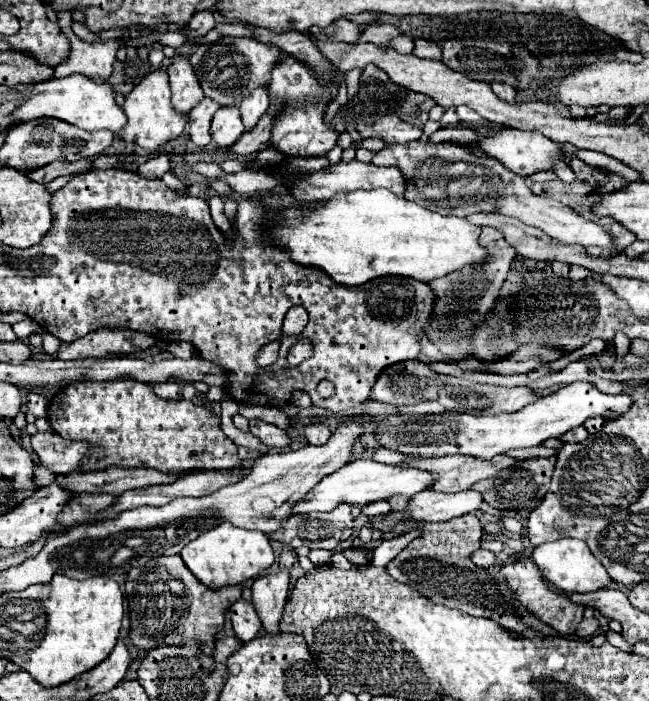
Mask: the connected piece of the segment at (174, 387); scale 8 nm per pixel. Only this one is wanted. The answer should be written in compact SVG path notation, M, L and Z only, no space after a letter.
M162 382L162 384L156 384L156 394L158 396L164 396L164 398L172 398L172 400L178 400L182 398L182 384L180 382Z

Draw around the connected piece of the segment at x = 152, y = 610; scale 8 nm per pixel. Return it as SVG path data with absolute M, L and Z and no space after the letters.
M158 556L144 568L132 568L124 584L130 610L130 638L138 648L156 648L196 640L202 644L200 662L204 670L212 670L214 634L224 626L224 612L242 596L242 586L224 586L220 590L206 588L186 568L180 556Z

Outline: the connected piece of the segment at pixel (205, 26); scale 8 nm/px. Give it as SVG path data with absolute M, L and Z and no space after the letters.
M202 10L202 12L196 12L192 16L192 20L188 22L188 28L190 28L190 36L188 36L188 44L194 42L194 38L198 36L204 36L208 30L212 30L216 24L214 20L214 14L210 10Z

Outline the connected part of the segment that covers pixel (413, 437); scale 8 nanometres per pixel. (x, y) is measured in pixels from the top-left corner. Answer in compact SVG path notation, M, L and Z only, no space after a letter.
M572 382L552 394L538 396L532 404L524 406L518 412L504 412L504 414L492 414L492 416L472 416L466 412L450 412L442 410L438 402L426 402L420 406L402 406L400 416L394 416L392 422L388 422L388 428L384 432L378 432L376 438L380 446L402 452L402 454L414 454L414 456L424 456L424 458L436 458L436 456L446 456L446 454L468 454L468 456L480 456L480 458L494 458L496 454L504 454L510 448L532 448L542 444L548 438L562 436L564 432L584 424L592 416L604 416L606 412L616 412L624 414L632 406L632 394L622 392L622 394L604 394L590 382Z

